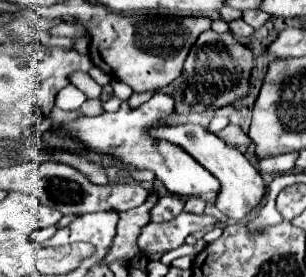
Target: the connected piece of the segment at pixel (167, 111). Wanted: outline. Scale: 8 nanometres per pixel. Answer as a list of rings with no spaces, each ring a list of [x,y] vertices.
[[[155,92],[149,102],[141,104],[139,108],[129,108],[129,104],[123,100],[121,108],[117,112],[103,112],[101,116],[79,116],[73,122],[65,122],[59,126],[59,132],[65,132],[79,142],[83,142],[89,150],[101,152],[101,154],[113,154],[121,162],[131,164],[133,168],[141,170],[153,170],[155,176],[167,186],[167,190],[175,196],[197,196],[205,202],[215,204],[219,194],[219,180],[205,170],[197,160],[193,160],[183,148],[177,148],[171,142],[155,140],[147,132],[159,124],[159,120],[173,116],[173,98]]]

